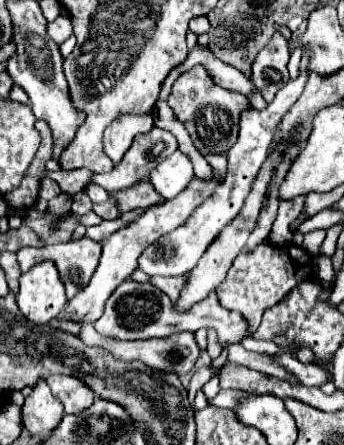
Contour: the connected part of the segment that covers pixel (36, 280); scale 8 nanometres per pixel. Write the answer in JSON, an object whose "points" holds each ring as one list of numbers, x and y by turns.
{"points":[[40,261,30,271,22,273,16,303,28,321,36,325,50,323,64,311,66,301,64,283,52,261]]}

